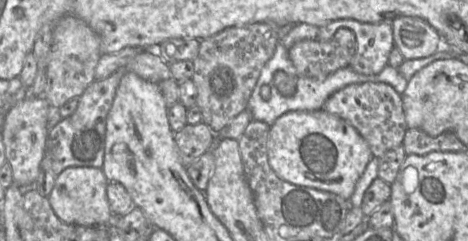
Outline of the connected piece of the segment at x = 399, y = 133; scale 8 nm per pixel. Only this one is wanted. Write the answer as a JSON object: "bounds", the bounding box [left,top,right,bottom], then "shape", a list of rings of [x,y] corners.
{"bounds":[322,82,408,159],"shape":[[[364,82],[350,84],[333,93],[324,102],[322,110],[340,117],[354,127],[368,143],[373,158],[379,159],[389,150],[403,146],[408,127],[402,95],[386,83]]]}

